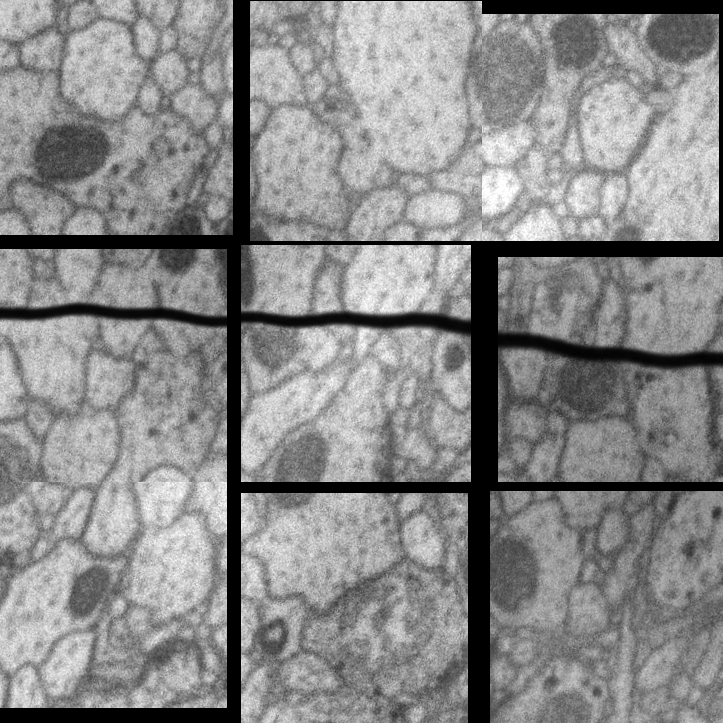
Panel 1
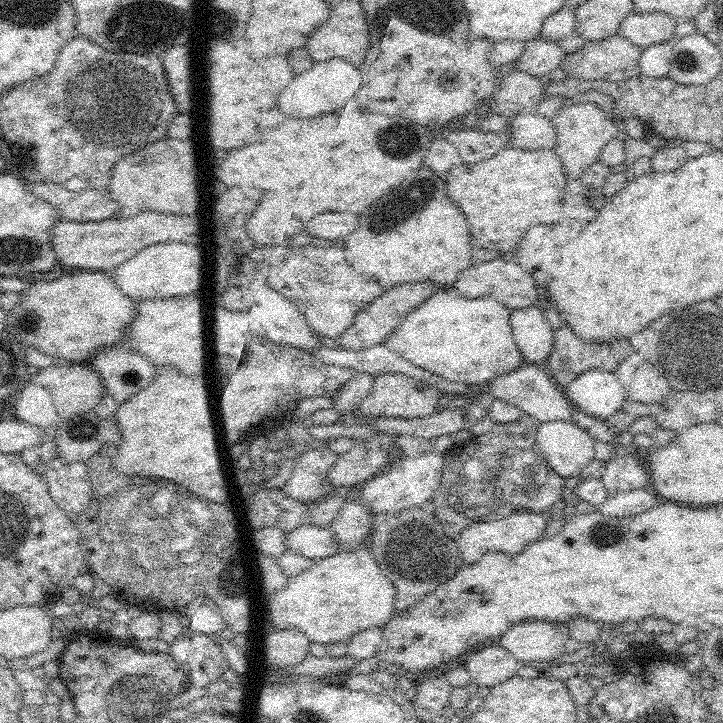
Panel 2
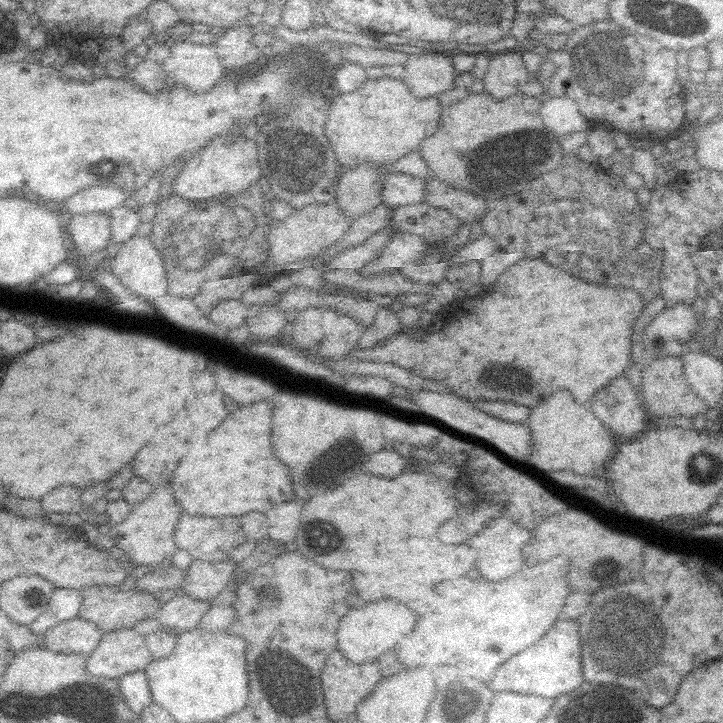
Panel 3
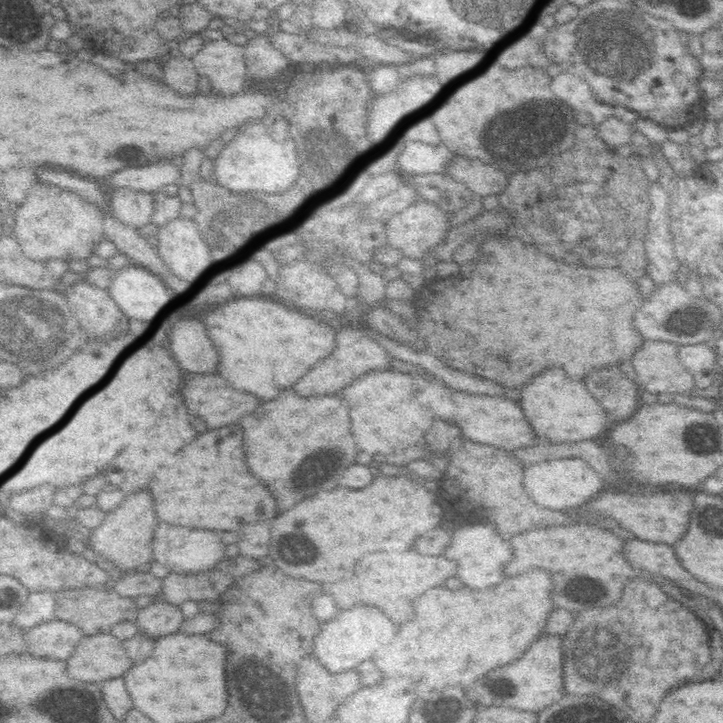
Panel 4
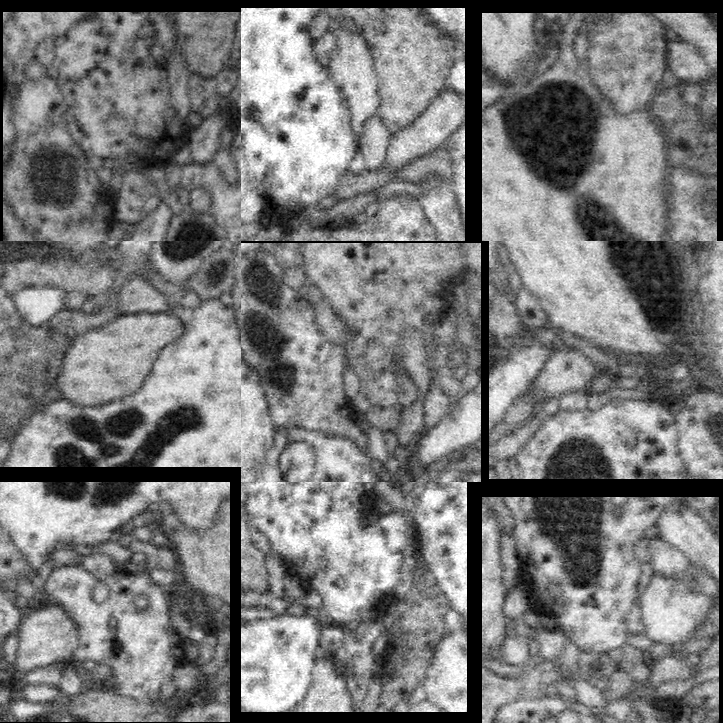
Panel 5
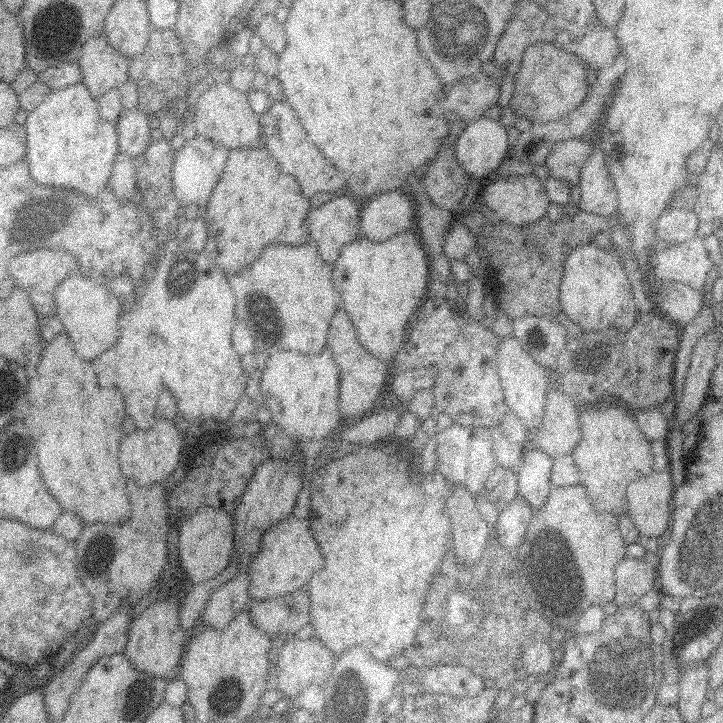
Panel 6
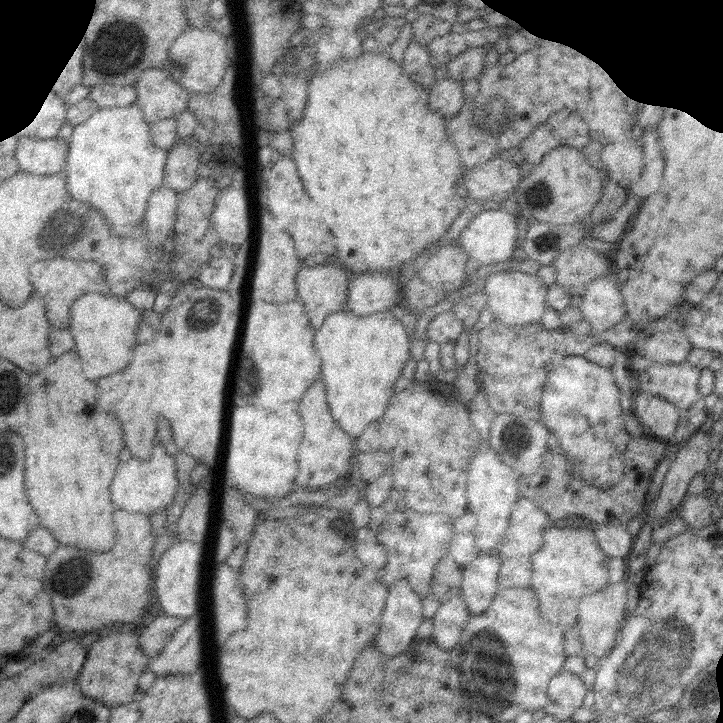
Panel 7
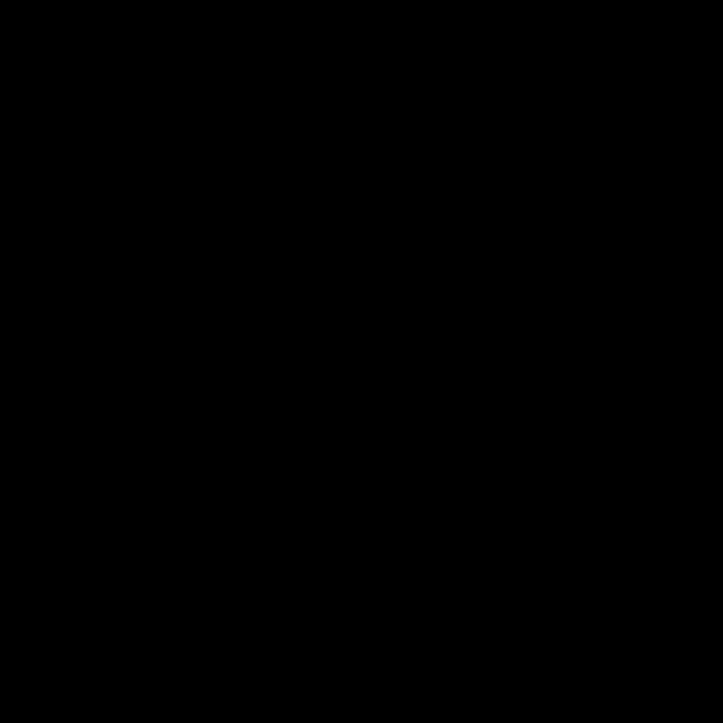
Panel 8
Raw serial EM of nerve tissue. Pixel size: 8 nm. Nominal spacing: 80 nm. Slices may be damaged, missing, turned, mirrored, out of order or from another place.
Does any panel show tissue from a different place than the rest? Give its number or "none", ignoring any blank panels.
5

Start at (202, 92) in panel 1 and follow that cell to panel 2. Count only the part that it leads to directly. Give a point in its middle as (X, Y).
(518, 93)

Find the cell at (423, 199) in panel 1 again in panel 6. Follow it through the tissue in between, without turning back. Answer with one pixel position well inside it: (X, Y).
(384, 218)

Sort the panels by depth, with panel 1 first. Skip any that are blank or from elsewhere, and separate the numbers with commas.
1, 2, 3, 4, 6, 7

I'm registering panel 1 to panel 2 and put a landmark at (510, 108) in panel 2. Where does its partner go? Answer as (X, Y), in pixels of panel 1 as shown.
(202, 128)

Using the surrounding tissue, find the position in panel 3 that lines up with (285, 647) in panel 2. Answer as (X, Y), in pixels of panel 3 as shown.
(424, 81)

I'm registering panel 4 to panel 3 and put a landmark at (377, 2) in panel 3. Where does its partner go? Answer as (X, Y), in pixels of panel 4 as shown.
(406, 4)

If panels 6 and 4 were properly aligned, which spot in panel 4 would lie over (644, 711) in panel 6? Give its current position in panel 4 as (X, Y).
(651, 15)

